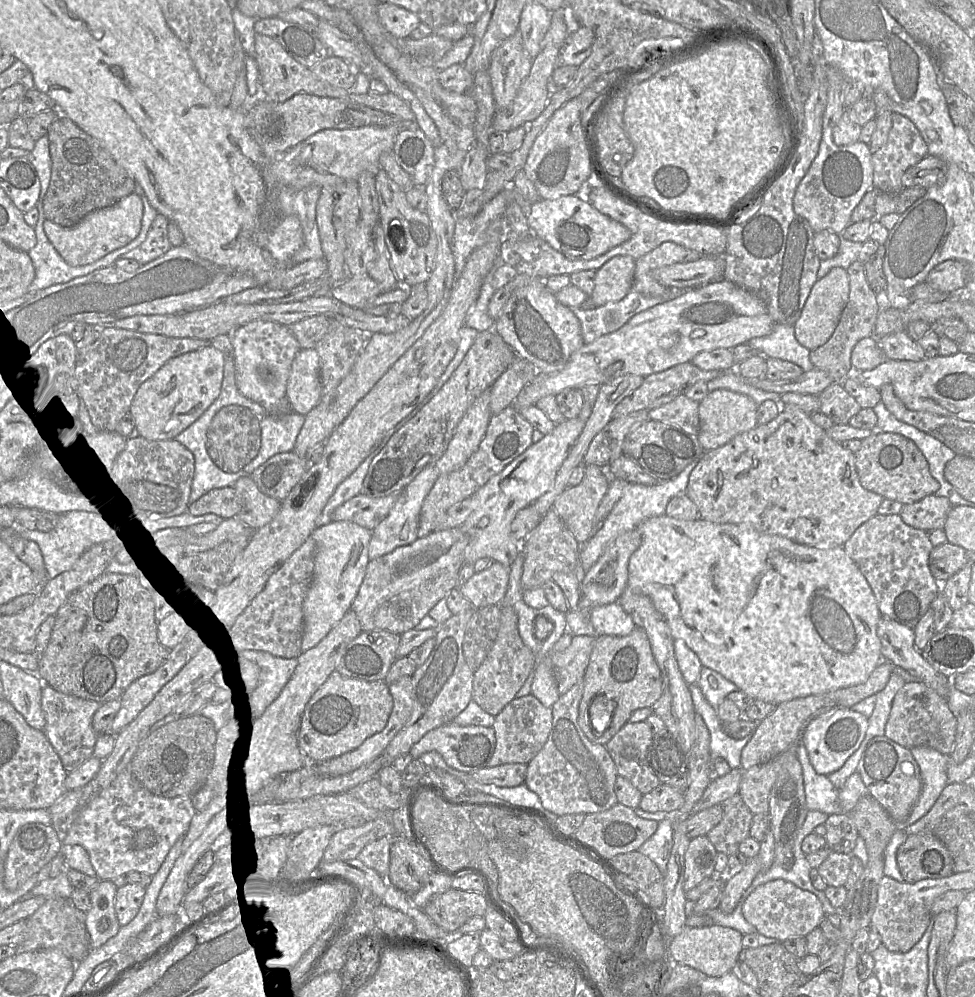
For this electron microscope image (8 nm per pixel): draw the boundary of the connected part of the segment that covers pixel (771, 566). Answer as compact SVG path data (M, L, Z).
M666 514L646 519L637 528L642 542L629 559L627 587L650 598L657 611L665 618L674 640L683 640L698 656L702 666L720 673L754 700L777 706L793 699L856 686L869 678L881 660L886 660L877 634L882 618L877 600L867 579L843 546L807 546L783 536L758 532L748 524L716 524L702 518L687 521Z

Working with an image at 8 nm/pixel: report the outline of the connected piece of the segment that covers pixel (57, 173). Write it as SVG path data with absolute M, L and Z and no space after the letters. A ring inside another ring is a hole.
M59 114L48 128L51 179L43 201L45 218L73 227L89 213L115 204L135 192L136 181L92 136Z

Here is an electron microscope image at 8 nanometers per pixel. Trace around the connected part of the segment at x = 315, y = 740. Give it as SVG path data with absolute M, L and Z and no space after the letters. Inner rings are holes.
M334 671L305 707L297 732L298 748L311 763L351 752L385 728L392 708L393 698L384 681L351 679Z

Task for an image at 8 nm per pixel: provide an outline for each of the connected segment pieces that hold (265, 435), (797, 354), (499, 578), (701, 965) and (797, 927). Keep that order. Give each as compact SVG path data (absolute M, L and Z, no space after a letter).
M295 412L281 416L261 417L261 447L257 456L243 468L250 476L273 456L294 451L296 439L304 425L305 417Z
M774 324L768 335L753 338L747 344L765 357L792 362L804 371L814 369L811 351L798 342L793 325Z
M493 561L485 570L475 573L457 588L475 609L499 605L509 585L510 568Z
M709 926L702 928L685 927L680 934L667 941L667 957L670 962L677 962L694 968L707 976L720 977L731 972L743 949L743 935L728 927Z
M781 879L758 886L743 903L742 913L746 921L754 926L761 935L774 938L779 943L790 938L805 938L811 931L819 927L825 916L821 902L814 894Z

